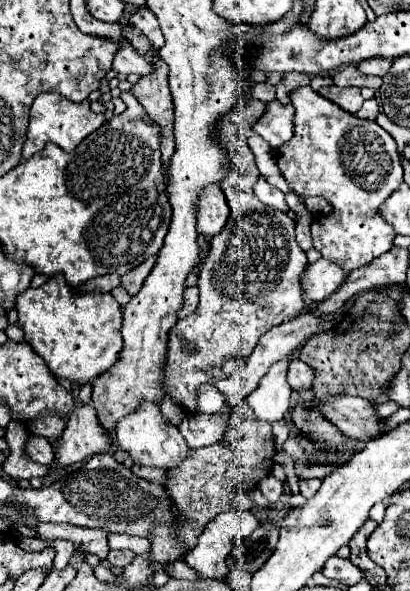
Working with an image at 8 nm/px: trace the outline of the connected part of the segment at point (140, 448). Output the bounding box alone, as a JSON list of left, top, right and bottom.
[116,403,190,471]

